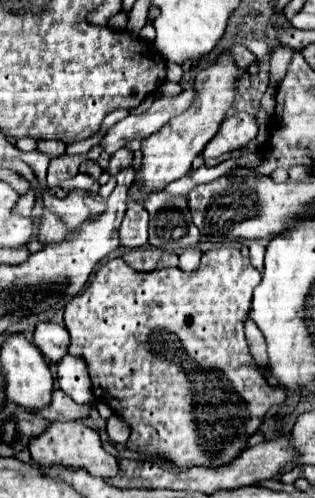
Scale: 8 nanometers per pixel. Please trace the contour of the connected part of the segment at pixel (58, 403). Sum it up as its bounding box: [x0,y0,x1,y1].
[37,390,91,422]

